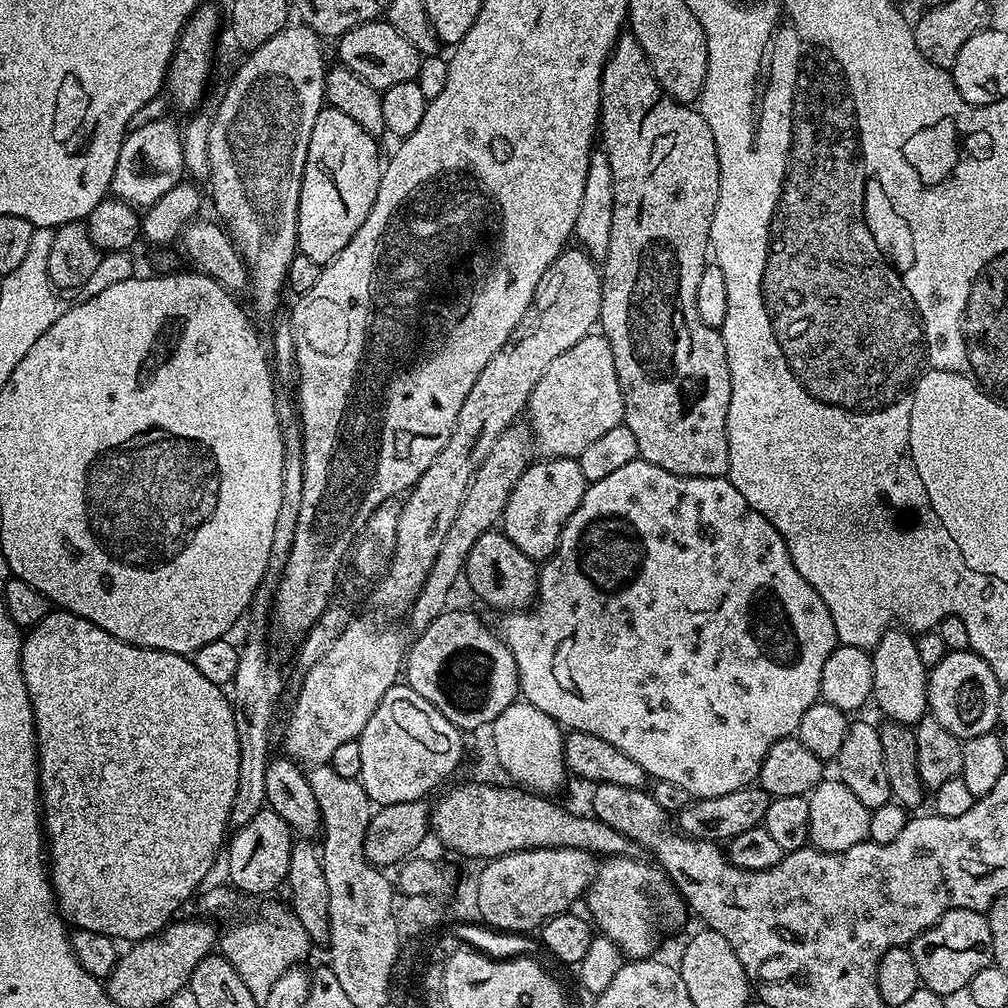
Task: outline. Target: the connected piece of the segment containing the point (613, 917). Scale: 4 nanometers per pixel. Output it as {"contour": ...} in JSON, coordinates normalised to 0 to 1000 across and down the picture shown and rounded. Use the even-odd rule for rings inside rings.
{"contour":[[[604,849],[594,854],[591,870],[583,878],[581,894],[583,893],[583,905],[586,916],[593,922],[594,928],[605,931],[615,939],[620,949],[628,952],[638,952],[646,949],[655,933],[655,928],[662,921],[675,921],[679,912],[685,909],[676,888],[671,884],[670,877],[650,856],[638,857],[638,852],[626,849]]]}

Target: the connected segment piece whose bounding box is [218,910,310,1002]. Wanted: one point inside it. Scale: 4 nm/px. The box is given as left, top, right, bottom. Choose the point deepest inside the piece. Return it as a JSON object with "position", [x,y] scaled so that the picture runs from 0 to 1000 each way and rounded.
{"position":[259,942]}

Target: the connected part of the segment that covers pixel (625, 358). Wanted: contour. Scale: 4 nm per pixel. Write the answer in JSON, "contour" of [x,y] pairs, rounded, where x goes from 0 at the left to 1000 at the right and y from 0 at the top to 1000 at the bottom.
{"contour":[[[617,34],[611,39],[611,44],[607,48],[607,52],[603,55],[603,61],[599,66],[597,73],[597,81],[595,82],[595,122],[593,124],[593,135],[597,140],[597,149],[601,153],[601,157],[605,157],[605,170],[609,173],[609,218],[605,224],[605,244],[601,248],[597,259],[597,304],[595,305],[595,315],[593,318],[594,328],[603,336],[605,347],[609,351],[609,365],[613,371],[613,379],[617,387],[617,395],[619,396],[619,419],[627,430],[629,436],[633,438],[633,446],[635,447],[634,455],[645,458],[649,462],[653,462],[657,466],[661,466],[670,472],[691,472],[692,474],[704,474],[705,472],[718,472],[722,467],[722,455],[724,454],[724,446],[722,445],[722,408],[724,407],[724,363],[720,355],[720,343],[718,342],[718,334],[713,328],[704,323],[700,323],[700,319],[696,319],[696,315],[692,315],[692,279],[696,276],[696,268],[704,254],[704,235],[706,232],[706,217],[708,216],[708,204],[712,204],[712,188],[714,188],[714,162],[712,161],[712,149],[708,141],[708,133],[704,133],[704,125],[700,125],[700,121],[696,117],[696,113],[689,106],[674,103],[667,95],[663,95],[657,89],[657,85],[649,77],[647,67],[643,64],[643,56],[637,50],[637,46],[625,34]]]}

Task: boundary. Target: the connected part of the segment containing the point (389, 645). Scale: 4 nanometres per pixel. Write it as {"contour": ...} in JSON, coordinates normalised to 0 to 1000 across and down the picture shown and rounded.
{"contour":[[[352,612],[329,644],[306,667],[282,726],[283,749],[302,760],[323,758],[340,737],[356,733],[375,696],[398,670],[402,632],[371,615]]]}

